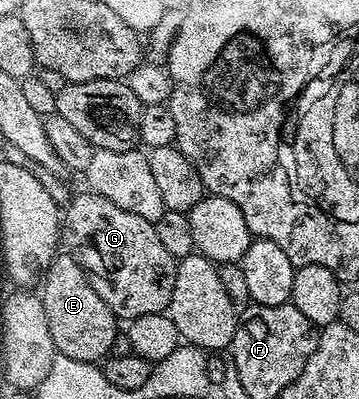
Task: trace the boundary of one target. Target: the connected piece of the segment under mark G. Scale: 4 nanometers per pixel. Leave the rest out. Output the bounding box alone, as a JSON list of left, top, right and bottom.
[63,189,177,321]

